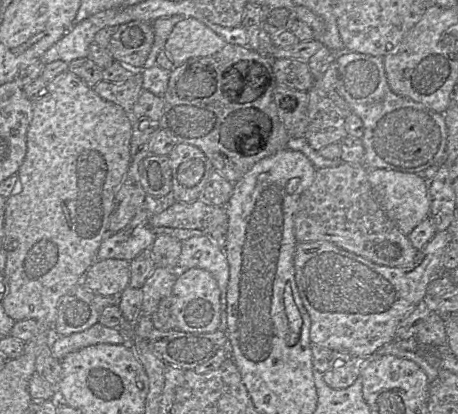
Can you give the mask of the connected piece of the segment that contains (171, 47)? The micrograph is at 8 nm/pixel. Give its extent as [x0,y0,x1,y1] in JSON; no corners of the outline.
[164,18,226,66]

